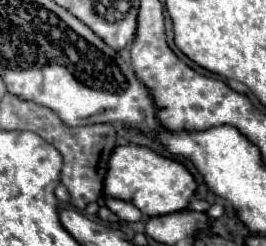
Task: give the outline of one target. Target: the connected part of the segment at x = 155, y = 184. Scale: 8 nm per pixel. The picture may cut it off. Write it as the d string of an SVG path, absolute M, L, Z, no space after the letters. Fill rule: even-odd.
M117 146L113 150L113 156L109 158L105 194L135 204L145 216L163 216L185 210L195 190L197 182L181 162L161 156L147 146Z

